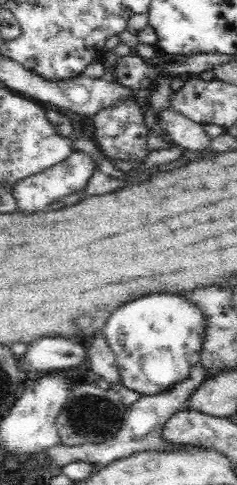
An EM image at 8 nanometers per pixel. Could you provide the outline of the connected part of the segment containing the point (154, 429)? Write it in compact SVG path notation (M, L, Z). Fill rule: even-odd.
M199 364L194 365L191 369L190 375L182 381L182 383L176 384L170 391L166 391L166 393L158 393L152 396L142 396L137 401L135 401L131 406L128 406L126 409L126 413L123 417L121 431L118 435L109 441L104 441L102 443L84 443L84 445L74 445L74 446L66 446L64 444L54 445L50 447L50 449L46 449L46 461L44 462L44 466L46 464L50 465L62 465L73 462L73 461L82 461L86 463L96 463L96 464L109 464L111 461L116 461L121 457L130 456L132 453L140 453L142 449L162 449L162 429L164 429L164 425L166 425L166 421L170 419L176 412L186 410L187 406L186 399L188 399L189 395L194 393L199 386L203 385L203 382L207 379L205 376L206 373L203 370L203 367Z

